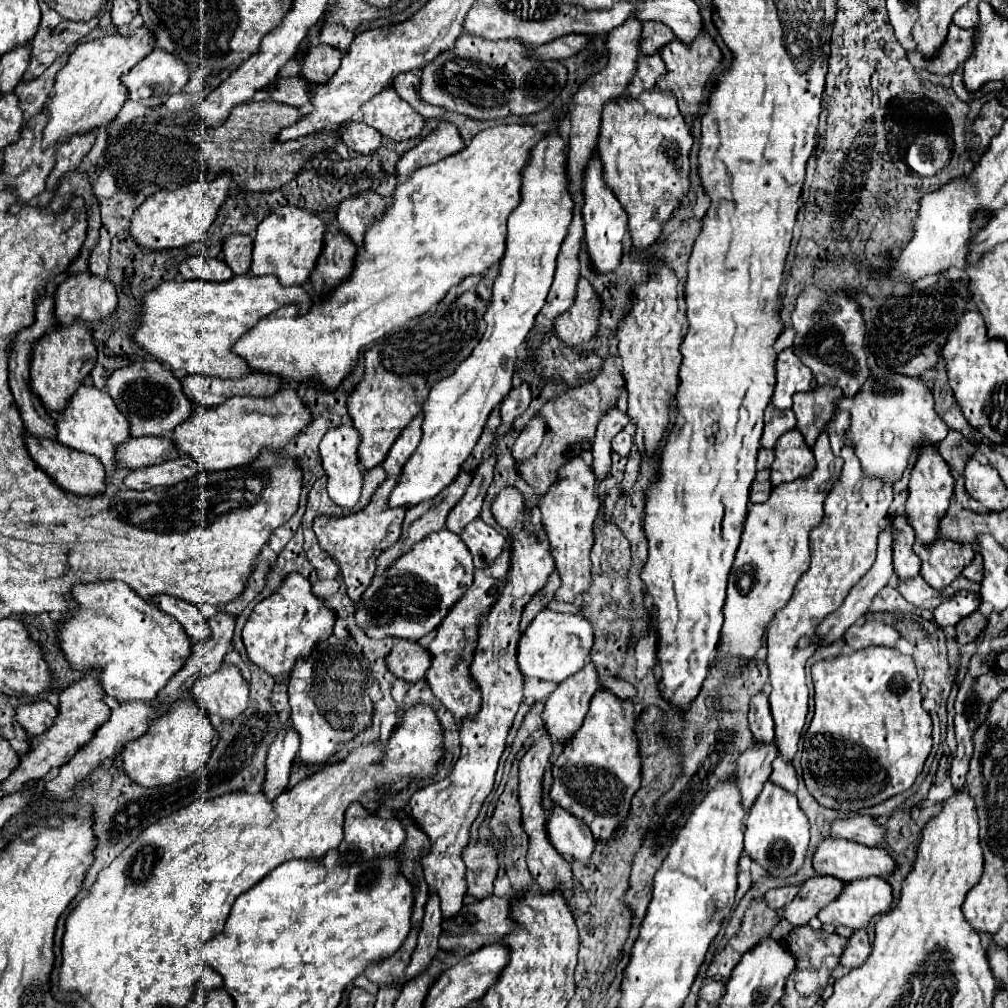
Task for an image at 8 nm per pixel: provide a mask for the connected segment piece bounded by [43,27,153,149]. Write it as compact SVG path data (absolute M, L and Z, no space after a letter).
M139 27L133 37L111 35L77 45L67 65L57 73L55 85L49 93L49 121L43 129L43 149L59 147L75 135L83 135L109 125L127 99L127 89L121 85L119 77L127 73L127 69L137 65L147 53L151 53L151 49L153 37L145 33L145 27Z

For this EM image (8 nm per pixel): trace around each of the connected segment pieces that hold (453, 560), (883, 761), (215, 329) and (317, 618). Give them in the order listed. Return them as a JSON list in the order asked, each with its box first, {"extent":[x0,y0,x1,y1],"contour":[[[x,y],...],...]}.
[{"extent":[355,529,473,641],"contour":[[[441,529],[417,543],[411,553],[385,573],[377,573],[365,591],[361,605],[355,603],[359,627],[373,639],[401,637],[417,641],[435,629],[453,603],[473,583],[473,557],[457,533]]]},{"extent":[803,649,931,813],"contour":[[[863,649],[833,661],[819,661],[811,669],[815,685],[815,715],[803,737],[803,781],[813,799],[837,811],[857,813],[893,795],[905,793],[923,771],[931,751],[931,717],[921,707],[919,675],[913,657],[897,649]]]},{"extent":[135,275,313,379],"contour":[[[235,275],[233,281],[167,281],[161,283],[157,289],[149,291],[141,305],[141,327],[135,331],[135,341],[155,359],[167,363],[175,373],[201,373],[219,379],[241,379],[249,375],[249,363],[243,357],[235,355],[231,347],[249,331],[253,329],[265,315],[277,311],[283,305],[299,305],[301,313],[309,311],[313,305],[313,295],[303,287],[285,287],[273,275],[249,277],[249,275]]]},{"extent":[243,573,335,677],"contour":[[[291,573],[275,593],[255,607],[243,627],[243,643],[249,659],[265,673],[271,677],[289,675],[299,659],[307,659],[317,643],[323,643],[333,635],[335,621],[335,611],[325,607],[325,603],[311,593],[311,583],[303,575]]]}]

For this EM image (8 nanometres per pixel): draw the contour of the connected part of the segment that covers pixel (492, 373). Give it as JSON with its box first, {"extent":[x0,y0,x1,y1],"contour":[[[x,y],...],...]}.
{"extent":[389,131,573,507],"contour":[[[549,131],[545,139],[541,139],[531,153],[529,165],[523,169],[523,187],[521,187],[521,203],[519,207],[509,215],[507,221],[507,249],[505,257],[501,259],[501,271],[493,283],[493,299],[489,301],[485,321],[487,329],[479,345],[473,349],[473,353],[455,369],[453,375],[437,381],[433,385],[433,391],[429,393],[425,401],[425,421],[423,421],[423,437],[421,445],[413,453],[413,457],[405,463],[405,469],[399,477],[397,487],[389,495],[391,507],[413,507],[421,501],[433,499],[443,491],[461,471],[461,465],[471,455],[475,443],[479,441],[483,427],[487,423],[489,413],[509,395],[509,389],[513,389],[513,373],[517,371],[517,349],[529,335],[529,331],[535,325],[535,315],[545,305],[549,287],[553,283],[555,273],[555,259],[561,247],[561,241],[565,239],[567,227],[569,227],[569,209],[573,209],[573,201],[569,201],[569,193],[565,193],[565,155],[563,155],[565,141],[557,135],[557,131]]]}

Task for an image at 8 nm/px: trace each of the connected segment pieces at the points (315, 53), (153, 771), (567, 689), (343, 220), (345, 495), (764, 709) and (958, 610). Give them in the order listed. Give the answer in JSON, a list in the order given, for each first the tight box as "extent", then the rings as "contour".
[{"extent":[301,45,341,85],"contour":[[[311,45],[305,55],[305,73],[301,73],[307,81],[315,85],[327,83],[341,65],[341,51],[329,45]]]},{"extent":[121,699,215,787],"contour":[[[193,699],[175,701],[173,709],[165,717],[157,717],[151,721],[147,733],[137,741],[131,741],[121,753],[123,771],[129,779],[141,787],[163,787],[173,785],[175,781],[195,773],[201,765],[205,765],[213,753],[213,737],[215,731],[209,723],[207,713],[193,705]]]},{"extent":[543,661,599,743],"contour":[[[587,661],[581,671],[577,671],[575,675],[567,677],[565,681],[561,681],[557,685],[557,689],[549,695],[549,699],[545,703],[545,711],[543,711],[545,729],[547,729],[553,743],[567,741],[573,735],[573,731],[577,731],[581,727],[581,723],[589,711],[591,697],[597,691],[599,691],[599,675],[597,675],[597,665],[593,661]]]},{"extent":[337,193,385,245],"contour":[[[365,193],[365,197],[353,197],[337,207],[339,229],[355,243],[363,245],[365,231],[383,215],[385,201],[375,193]]]},{"extent":[319,425,363,509],"contour":[[[343,425],[337,429],[329,429],[329,433],[325,433],[325,437],[319,445],[323,469],[327,473],[327,493],[329,493],[331,501],[341,509],[353,509],[361,497],[363,473],[361,473],[361,465],[359,465],[359,457],[357,457],[359,441],[361,441],[359,433],[353,427]]]},{"extent":[749,693,775,745],"contour":[[[759,693],[757,697],[753,697],[751,711],[749,711],[749,725],[751,725],[751,733],[755,737],[755,743],[769,745],[775,739],[773,717],[771,717],[769,701],[767,701],[765,693]]]},{"extent":[933,591,979,627],"contour":[[[957,591],[955,595],[947,597],[933,611],[935,625],[937,627],[955,627],[963,617],[973,613],[977,607],[979,607],[979,601],[971,591]]]}]

